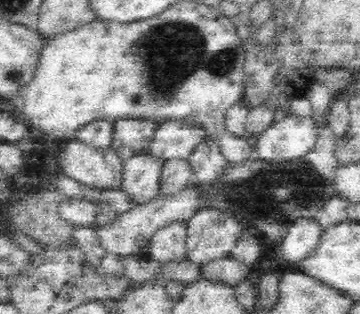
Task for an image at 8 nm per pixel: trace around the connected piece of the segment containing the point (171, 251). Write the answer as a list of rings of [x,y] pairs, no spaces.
[[[171,219],[159,226],[147,241],[150,257],[161,261],[179,261],[183,258],[187,222]]]

